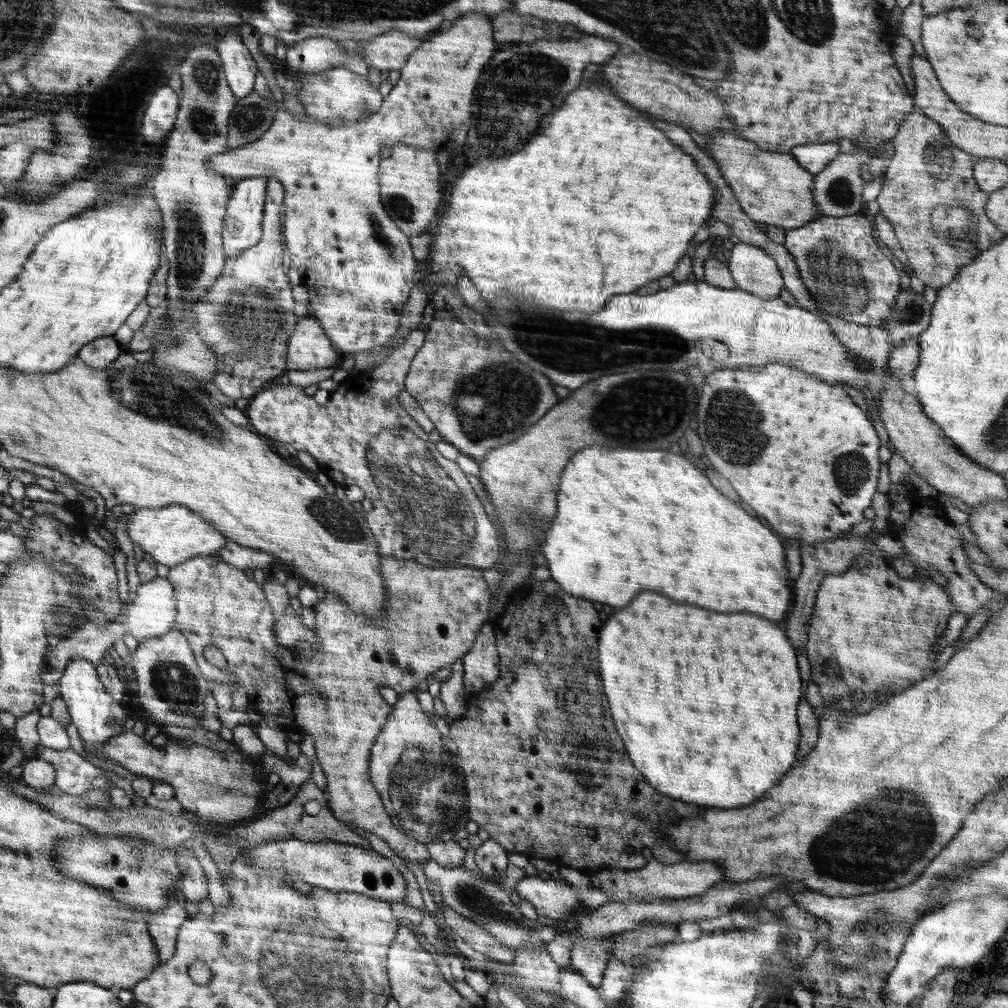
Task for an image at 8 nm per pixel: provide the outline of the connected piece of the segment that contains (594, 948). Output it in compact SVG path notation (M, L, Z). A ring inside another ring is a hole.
M616 936L601 937L594 941L574 941L571 965L582 978L598 989L603 980L603 971L612 958L610 944Z

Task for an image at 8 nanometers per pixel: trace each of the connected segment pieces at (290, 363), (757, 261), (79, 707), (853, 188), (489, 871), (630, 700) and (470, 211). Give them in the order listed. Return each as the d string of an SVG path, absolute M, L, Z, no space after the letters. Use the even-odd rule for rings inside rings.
M312 316L304 317L295 326L287 348L287 367L290 370L328 368L336 362L333 341Z
M745 242L733 246L728 268L737 288L756 296L778 297L785 287L776 261L761 248Z
M75 656L67 663L58 686L60 686L59 695L67 706L71 722L76 726L84 744L95 747L113 736L124 733L123 728L127 720L124 707L106 690L96 665L92 662L87 661L84 657Z
M854 144L852 154L841 153L831 160L823 169L815 175L813 184L813 193L815 205L822 216L844 217L856 215L858 210L862 208L864 200L862 191L865 187L864 179L860 173L866 169L867 164L876 156L877 150L870 147Z
M492 838L475 849L475 863L484 878L501 879L508 862L505 848Z
M642 592L638 594L626 610L620 610L612 616L600 634L598 650L600 650L600 674L602 674L602 688L610 702L610 712L614 718L614 726L626 746L628 758L632 764L644 774L646 782L658 790L658 792L670 792L668 796L684 800L684 802L696 802L696 804L708 804L718 808L734 809L740 804L750 804L766 790L770 790L776 782L782 780L784 772L792 768L796 760L796 750L800 742L800 730L796 722L796 708L800 702L800 674L794 650L790 642L786 640L784 632L770 620L760 618L756 614L740 612L740 614L718 614L710 612L706 608L694 608L688 604L678 604L666 596L654 594L654 592Z
M600 88L574 90L566 98L562 108L558 112L554 112L554 120L544 130L544 134L536 136L534 142L526 144L524 150L514 152L514 156L504 156L504 158L496 158L496 160L494 158L480 160L480 164L476 162L470 168L464 169L463 174L460 174L460 178L454 182L454 186L450 190L448 214L446 212L440 214L436 220L438 224L432 230L432 246L429 247L429 257L424 260L425 288L430 297L444 286L444 282L446 282L446 286L454 288L458 276L464 270L464 274L468 272L466 276L474 282L474 286L478 288L478 292L484 300L494 300L500 294L510 294L512 298L526 300L526 302L530 302L530 298L532 298L536 304L546 304L556 310L596 312L606 304L606 300L610 300L610 296L634 293L638 286L644 286L652 280L658 280L658 278L670 274L676 268L678 260L684 258L692 236L702 228L704 220L710 218L712 206L714 206L714 186L706 180L704 172L700 172L696 162L686 152L682 152L676 144L672 144L664 136L662 130L654 128L650 120L646 120L642 114L638 114L636 108L628 106L626 102L618 100L616 96L602 92Z

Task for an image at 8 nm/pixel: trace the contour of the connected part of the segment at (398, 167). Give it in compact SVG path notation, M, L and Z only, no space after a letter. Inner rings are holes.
M406 144L392 146L392 155L381 161L379 180L381 200L386 200L386 210L396 224L402 224L406 236L421 236L428 224L434 220L440 202L442 202L442 184L440 184L440 167L434 149L420 150Z

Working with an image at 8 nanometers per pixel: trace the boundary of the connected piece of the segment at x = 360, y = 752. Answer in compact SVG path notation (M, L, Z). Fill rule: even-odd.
M216 553L194 557L170 567L167 578L176 593L175 628L188 638L205 679L231 688L233 674L246 689L250 704L248 711L255 719L274 720L287 732L313 738L316 760L326 776L327 793L324 796L332 814L348 827L348 824L355 824L381 837L402 859L424 865L431 858L427 846L408 837L393 824L392 817L385 811L380 794L372 786L368 776L371 748L388 722L390 710L393 710L378 694L376 682L399 693L416 691L422 680L430 679L442 667L450 667L472 648L478 631L489 618L492 598L483 572L476 568L430 568L416 560L382 557L381 575L382 580L385 580L387 598L379 620L365 620L360 614L352 612L349 605L335 594L326 594L326 598L315 604L313 610L316 614L316 626L313 631L320 638L322 647L313 648L316 653L305 662L302 662L293 648L276 644L276 638L272 634L273 608L270 608L260 586L255 580L246 578L244 571L228 564ZM208 646L214 646L222 652L228 663L226 670L215 667L204 659L202 652ZM282 688L286 690L286 694L296 696L280 696Z

